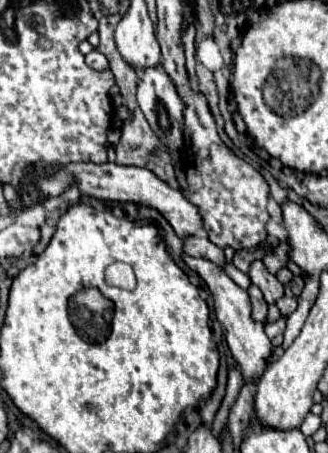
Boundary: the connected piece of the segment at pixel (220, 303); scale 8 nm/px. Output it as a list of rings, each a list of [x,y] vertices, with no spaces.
[[[183,254],[183,262],[193,270],[197,272],[205,284],[209,286],[211,294],[213,294],[213,304],[215,304],[215,316],[217,320],[221,322],[221,326],[225,328],[225,340],[227,340],[227,346],[233,354],[233,358],[237,360],[243,376],[245,376],[245,382],[253,382],[261,376],[261,372],[265,370],[265,360],[267,356],[271,354],[271,342],[263,330],[263,324],[261,322],[253,322],[251,320],[251,302],[249,302],[249,296],[243,288],[239,288],[225,272],[223,268],[219,268],[217,264],[211,264],[211,260],[203,260],[203,258],[193,258],[193,256],[187,256]]]

